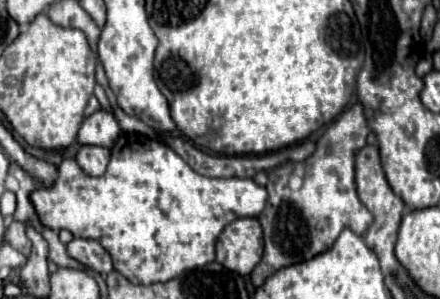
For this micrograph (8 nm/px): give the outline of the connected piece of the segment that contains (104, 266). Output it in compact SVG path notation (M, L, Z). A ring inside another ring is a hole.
M72 239L68 243L68 253L82 265L98 271L98 273L110 273L112 271L112 261L106 249L98 245L96 241L90 239Z

